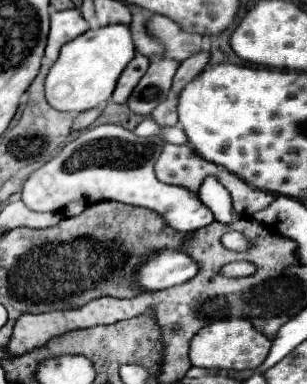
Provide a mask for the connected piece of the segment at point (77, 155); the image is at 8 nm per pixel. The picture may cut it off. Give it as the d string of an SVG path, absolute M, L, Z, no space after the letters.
M121 125L93 127L75 141L67 143L49 163L45 163L25 181L21 201L37 213L61 213L73 201L81 201L85 205L119 201L159 213L169 227L181 233L189 233L213 223L215 217L211 209L207 209L199 197L183 187L161 183L155 177L153 165L159 159L161 145L161 139L139 139L133 131L127 131Z

